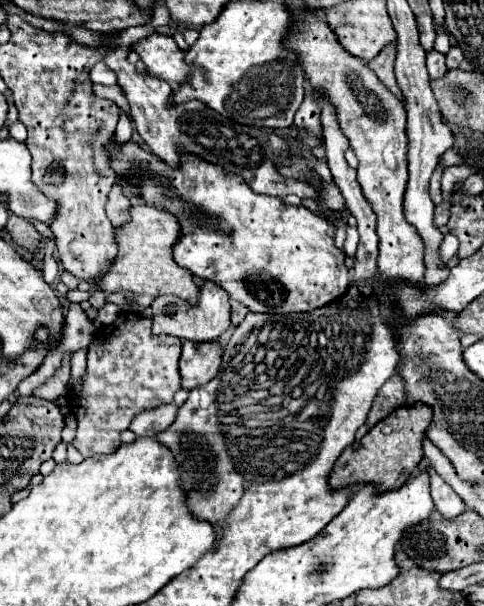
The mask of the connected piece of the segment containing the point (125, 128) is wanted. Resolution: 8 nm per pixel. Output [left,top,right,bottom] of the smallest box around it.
[115,114,133,146]

